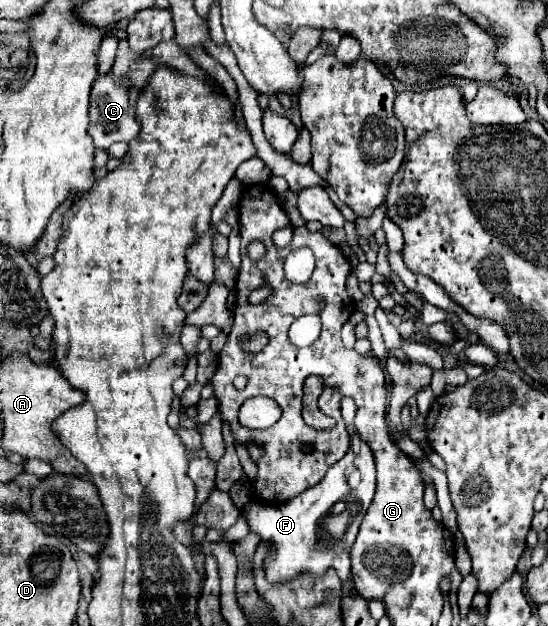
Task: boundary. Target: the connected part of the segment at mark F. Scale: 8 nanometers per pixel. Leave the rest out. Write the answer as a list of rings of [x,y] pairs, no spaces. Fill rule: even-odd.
[[[352,432],[350,450],[328,470],[318,486],[304,490],[300,496],[286,500],[284,504],[246,504],[244,512],[250,530],[274,546],[264,564],[266,578],[270,582],[284,582],[304,572],[322,576],[328,568],[334,568],[344,582],[350,576],[350,548],[374,498],[374,490],[376,468],[372,450]]]

